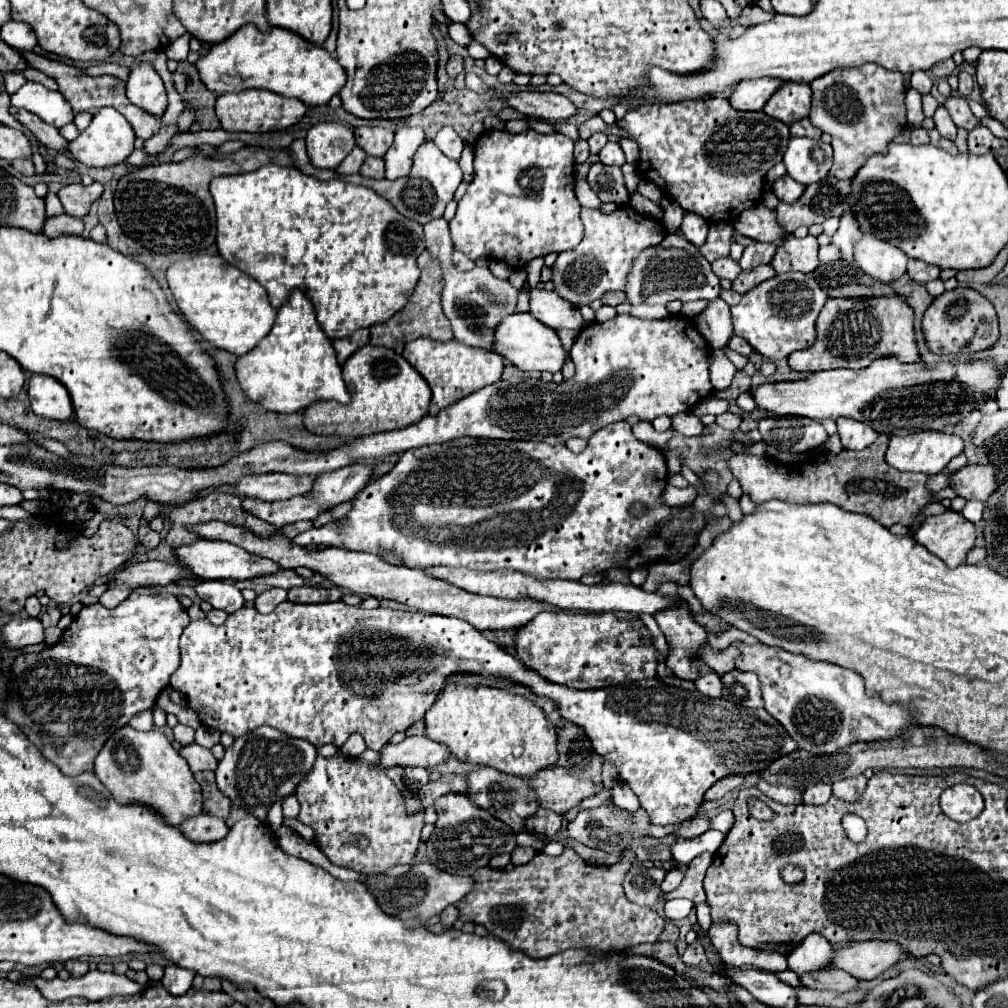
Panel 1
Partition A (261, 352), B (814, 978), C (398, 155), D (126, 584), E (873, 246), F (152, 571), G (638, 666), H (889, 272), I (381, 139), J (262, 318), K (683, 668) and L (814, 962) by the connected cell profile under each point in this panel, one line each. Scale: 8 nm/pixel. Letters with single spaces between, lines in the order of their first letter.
A
B
C
D F
E H
G
I
J
K
L

